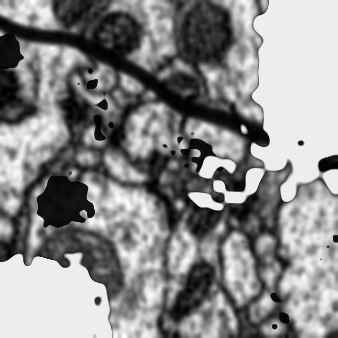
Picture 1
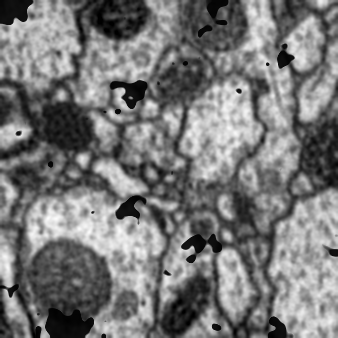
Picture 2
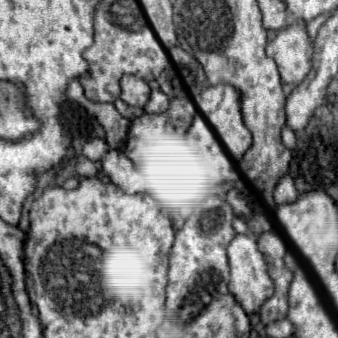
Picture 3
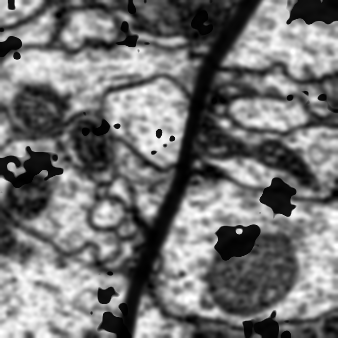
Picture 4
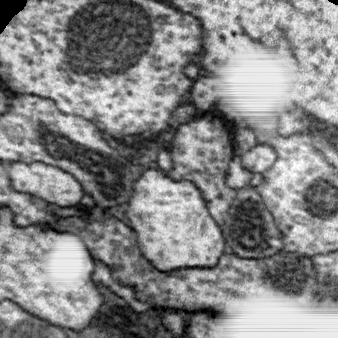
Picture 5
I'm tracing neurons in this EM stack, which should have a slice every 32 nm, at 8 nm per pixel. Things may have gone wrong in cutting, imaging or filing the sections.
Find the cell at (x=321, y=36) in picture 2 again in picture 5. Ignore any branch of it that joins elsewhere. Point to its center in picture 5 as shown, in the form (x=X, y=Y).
(x=213, y=334)

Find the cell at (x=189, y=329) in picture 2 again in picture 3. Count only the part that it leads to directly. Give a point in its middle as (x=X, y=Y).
(x=203, y=317)

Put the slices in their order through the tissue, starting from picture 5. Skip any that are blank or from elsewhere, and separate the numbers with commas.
5, 4, 1, 3, 2

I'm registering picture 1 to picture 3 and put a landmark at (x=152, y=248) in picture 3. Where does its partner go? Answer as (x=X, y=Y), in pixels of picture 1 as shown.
(x=151, y=241)

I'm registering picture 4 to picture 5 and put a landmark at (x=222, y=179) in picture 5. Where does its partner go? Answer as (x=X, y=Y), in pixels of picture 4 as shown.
(x=131, y=182)

